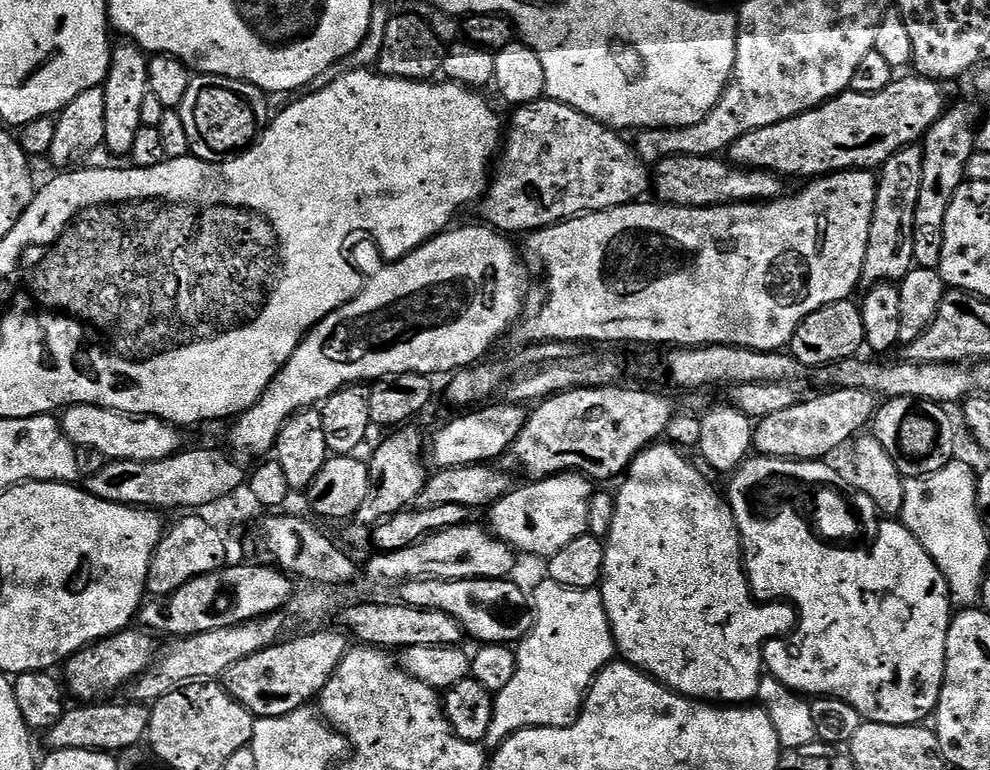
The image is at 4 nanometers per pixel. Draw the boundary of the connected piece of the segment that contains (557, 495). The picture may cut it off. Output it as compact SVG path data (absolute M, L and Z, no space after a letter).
M579 472L545 476L528 482L525 488L513 487L491 505L487 523L492 534L507 542L517 553L529 552L532 556L547 558L558 554L558 550L574 542L574 538L587 533L593 491L593 481Z

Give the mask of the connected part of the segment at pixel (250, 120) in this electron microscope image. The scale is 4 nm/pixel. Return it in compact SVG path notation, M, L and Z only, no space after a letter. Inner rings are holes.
M193 75L179 106L182 126L190 137L191 155L211 164L221 164L256 143L270 123L269 97L258 86L229 76Z

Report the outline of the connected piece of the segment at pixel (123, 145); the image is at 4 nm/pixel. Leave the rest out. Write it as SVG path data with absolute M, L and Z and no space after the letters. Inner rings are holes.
M131 42L117 43L112 49L110 58L110 70L102 85L106 94L106 134L104 135L103 147L109 148L113 157L127 157L134 150L134 138L138 135L138 130L144 127L142 122L142 102L146 98L148 90L148 62L149 53Z

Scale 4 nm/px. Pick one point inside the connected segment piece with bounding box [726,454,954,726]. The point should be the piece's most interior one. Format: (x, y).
(871, 631)

